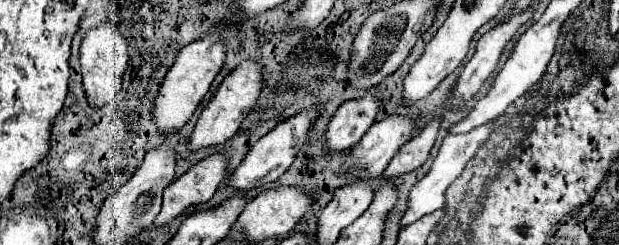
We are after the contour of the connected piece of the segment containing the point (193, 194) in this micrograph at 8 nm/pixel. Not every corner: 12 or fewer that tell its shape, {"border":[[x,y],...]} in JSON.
{"border":[[216,153],[164,189],[154,227],[192,205],[208,203],[224,179],[228,157]]}

